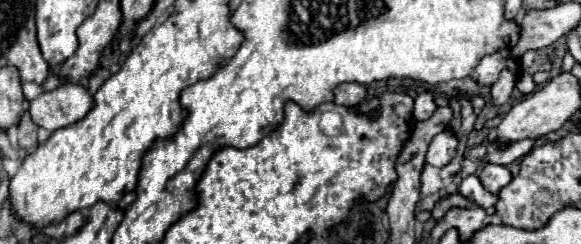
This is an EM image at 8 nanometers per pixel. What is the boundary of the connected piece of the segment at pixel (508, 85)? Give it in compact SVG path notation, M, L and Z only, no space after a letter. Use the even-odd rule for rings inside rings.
M504 70L502 76L500 76L500 80L492 86L492 92L490 92L492 104L494 104L494 106L506 104L506 102L510 100L510 94L512 94L514 84L516 84L516 76L514 76L510 70Z

